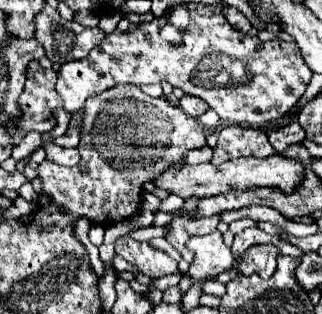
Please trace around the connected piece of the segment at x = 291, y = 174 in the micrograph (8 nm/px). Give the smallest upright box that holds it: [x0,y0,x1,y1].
[155,155,303,199]

